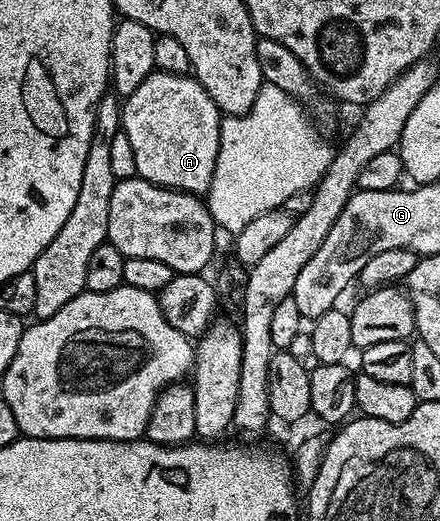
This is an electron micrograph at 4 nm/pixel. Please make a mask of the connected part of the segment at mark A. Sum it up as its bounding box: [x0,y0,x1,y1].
[120,69,224,196]

